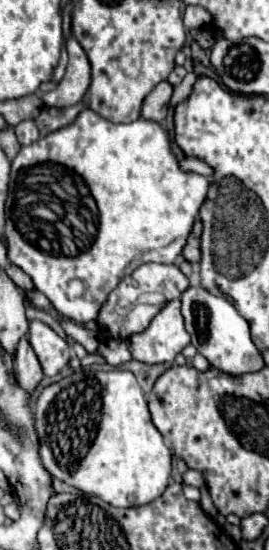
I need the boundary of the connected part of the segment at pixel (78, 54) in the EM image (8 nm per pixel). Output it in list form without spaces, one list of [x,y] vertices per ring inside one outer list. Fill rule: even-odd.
[[[74,37],[66,41],[66,51],[68,51],[68,67],[62,81],[56,85],[56,89],[42,93],[42,101],[48,107],[76,105],[90,85],[90,63],[84,49]]]

